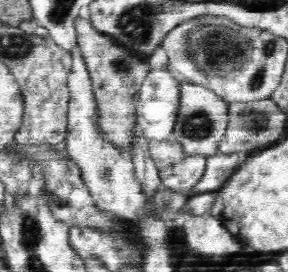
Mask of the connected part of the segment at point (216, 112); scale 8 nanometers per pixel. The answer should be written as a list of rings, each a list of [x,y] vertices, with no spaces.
[[[189,81],[179,82],[181,99],[178,106],[177,122],[175,122],[172,136],[183,144],[185,153],[200,153],[201,156],[213,156],[219,148],[219,142],[225,134],[229,111],[228,104],[215,92],[201,85]]]

